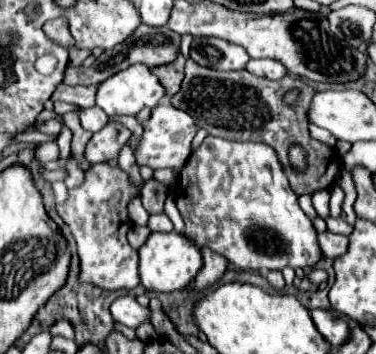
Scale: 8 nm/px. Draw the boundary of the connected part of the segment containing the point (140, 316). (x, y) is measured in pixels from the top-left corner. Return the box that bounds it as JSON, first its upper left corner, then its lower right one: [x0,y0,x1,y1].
[110,296,150,328]

